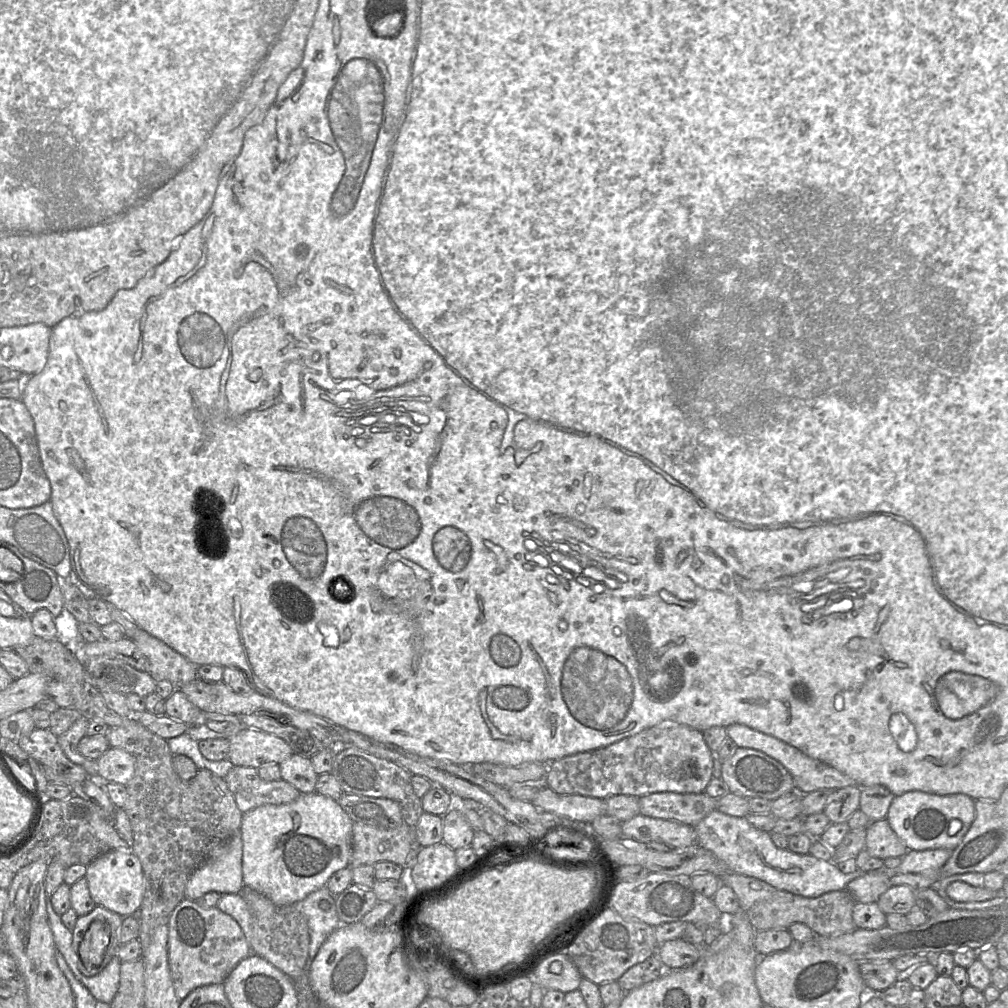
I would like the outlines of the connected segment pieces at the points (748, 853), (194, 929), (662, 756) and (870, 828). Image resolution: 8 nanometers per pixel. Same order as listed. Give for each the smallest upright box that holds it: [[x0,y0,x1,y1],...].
[[694,810,864,898],[167,899,251,1001],[545,723,715,799],[865,818,908,860]]

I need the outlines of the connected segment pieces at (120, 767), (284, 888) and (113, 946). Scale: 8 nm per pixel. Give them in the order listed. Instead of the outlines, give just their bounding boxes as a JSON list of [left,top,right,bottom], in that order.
[[97,747,135,785],[240,792,353,906],[72,906,123,977]]

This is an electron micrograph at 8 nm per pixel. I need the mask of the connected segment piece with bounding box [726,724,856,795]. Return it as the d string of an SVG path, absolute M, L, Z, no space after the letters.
M742 724L730 725L726 727L726 732L727 736L731 738L738 747L762 751L780 762L791 774L795 790L802 795L819 789L836 790L842 787L856 785L853 779L834 767L807 756L794 746L771 735L754 730Z

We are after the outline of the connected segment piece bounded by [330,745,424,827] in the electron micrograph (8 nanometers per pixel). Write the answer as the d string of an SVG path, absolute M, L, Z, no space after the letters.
M339 745L335 749L330 773L338 780L344 793L395 800L401 807L405 823L415 827L424 812L421 799L413 791L412 774L405 768L366 753L355 746Z

